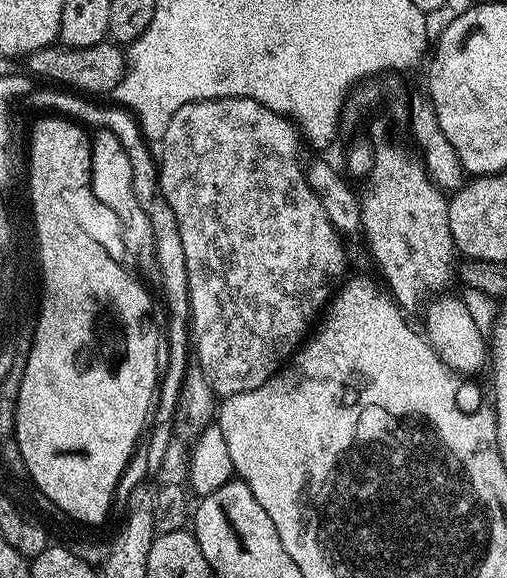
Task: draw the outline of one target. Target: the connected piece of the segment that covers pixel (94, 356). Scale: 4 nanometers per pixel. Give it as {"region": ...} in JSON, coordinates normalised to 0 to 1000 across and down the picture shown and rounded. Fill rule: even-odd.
{"region":[[[118,204],[108,215],[81,215],[71,206],[71,220],[67,353],[83,403],[97,507],[67,616],[59,637],[51,637],[51,664],[43,664],[43,699],[36,699],[32,742],[43,770],[32,782],[51,801],[53,820],[67,829],[65,843],[89,844],[110,872],[120,872],[128,894],[138,898],[140,893],[162,907],[201,907],[217,886],[233,829],[264,782],[272,753],[278,747],[282,753],[290,739],[308,692],[308,673],[316,664],[316,574],[296,555],[290,493],[280,488],[256,491],[268,481],[262,462],[249,471],[225,464],[241,460],[252,448],[249,436],[189,436],[201,439],[201,450],[154,450],[154,429],[166,439],[166,433],[178,429],[170,422],[243,415],[229,370],[189,343],[178,320],[179,237],[172,223],[138,204]]]}

